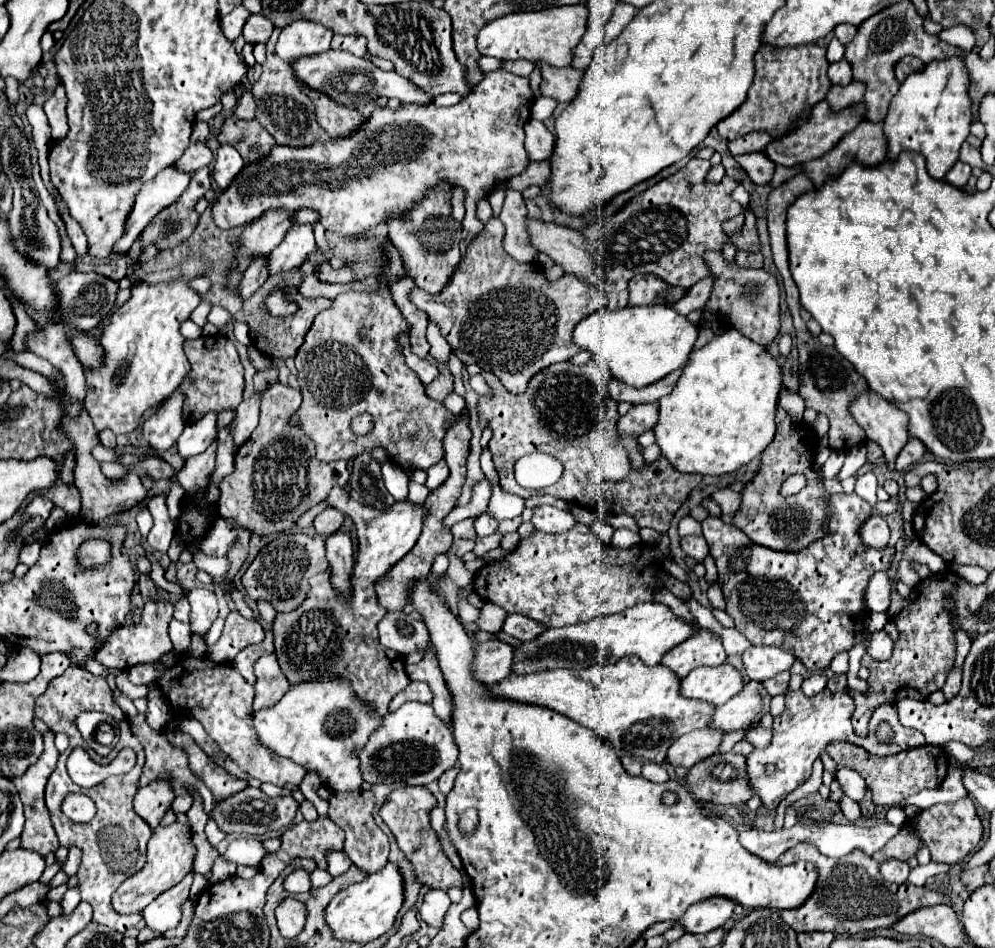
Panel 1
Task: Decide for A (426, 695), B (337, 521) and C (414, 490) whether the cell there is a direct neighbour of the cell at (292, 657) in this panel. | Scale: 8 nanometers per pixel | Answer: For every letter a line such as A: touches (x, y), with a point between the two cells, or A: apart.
A: touches (395, 695)
B: touches (337, 510)
C: touches (413, 502)

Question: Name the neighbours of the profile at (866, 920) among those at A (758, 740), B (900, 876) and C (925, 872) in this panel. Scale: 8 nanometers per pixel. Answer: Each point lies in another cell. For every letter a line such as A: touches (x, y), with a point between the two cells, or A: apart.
A: apart
B: touches (888, 881)
C: touches (915, 885)

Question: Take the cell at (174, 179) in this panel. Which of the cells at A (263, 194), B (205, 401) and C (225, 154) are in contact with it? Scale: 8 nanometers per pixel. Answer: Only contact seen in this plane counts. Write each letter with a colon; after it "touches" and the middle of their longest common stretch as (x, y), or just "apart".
A: apart
B: apart
C: apart

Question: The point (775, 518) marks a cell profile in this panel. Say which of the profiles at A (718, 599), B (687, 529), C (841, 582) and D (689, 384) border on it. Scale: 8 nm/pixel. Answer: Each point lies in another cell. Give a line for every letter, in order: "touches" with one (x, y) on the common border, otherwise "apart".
A: apart
B: apart
C: touches (783, 550)
D: touches (774, 433)

